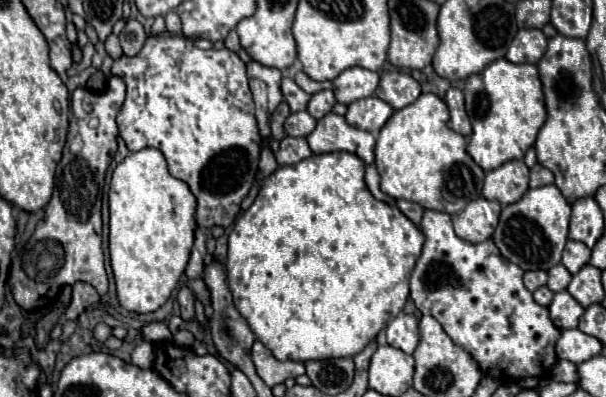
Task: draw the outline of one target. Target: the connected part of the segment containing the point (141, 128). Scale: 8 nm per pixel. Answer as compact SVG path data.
M179 35L149 37L141 53L135 57L115 59L111 73L121 77L127 85L127 97L117 115L119 135L129 151L141 151L147 147L159 149L169 165L169 173L189 183L191 193L197 199L195 221L203 229L221 225L227 229L233 225L243 197L249 193L257 175L261 135L255 119L255 105L247 85L243 59L229 49L199 49L191 39Z

